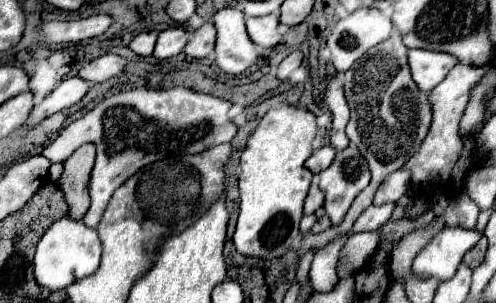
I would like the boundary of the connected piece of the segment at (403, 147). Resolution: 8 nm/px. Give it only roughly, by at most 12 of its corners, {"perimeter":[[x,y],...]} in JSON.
{"perimeter":[[398,30],[344,74],[346,126],[372,180],[344,222],[300,256],[352,228],[382,180],[430,130],[432,108]]}

